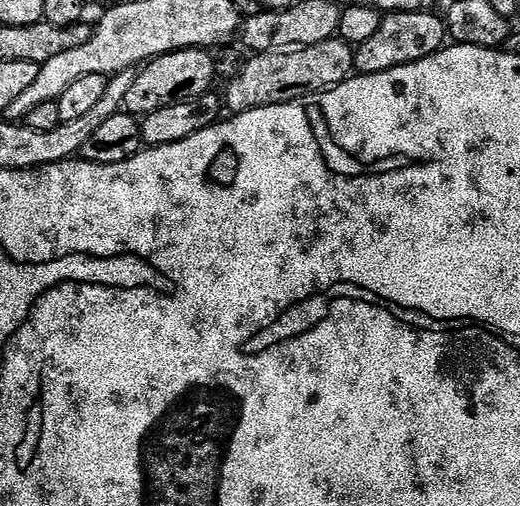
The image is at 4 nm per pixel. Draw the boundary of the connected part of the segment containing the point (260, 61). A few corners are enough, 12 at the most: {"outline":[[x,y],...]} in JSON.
{"outline":[[338,35],[244,60],[232,114],[332,89],[355,72]]}

